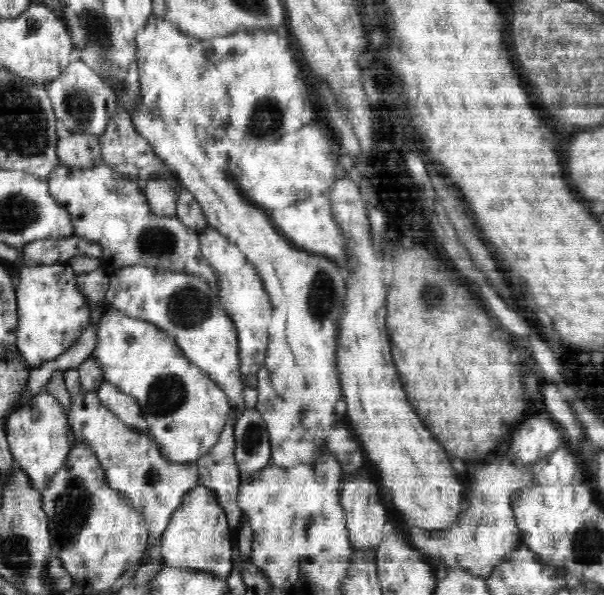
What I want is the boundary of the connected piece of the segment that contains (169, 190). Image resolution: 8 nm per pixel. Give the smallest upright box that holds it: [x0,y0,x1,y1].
[145,174,177,218]

